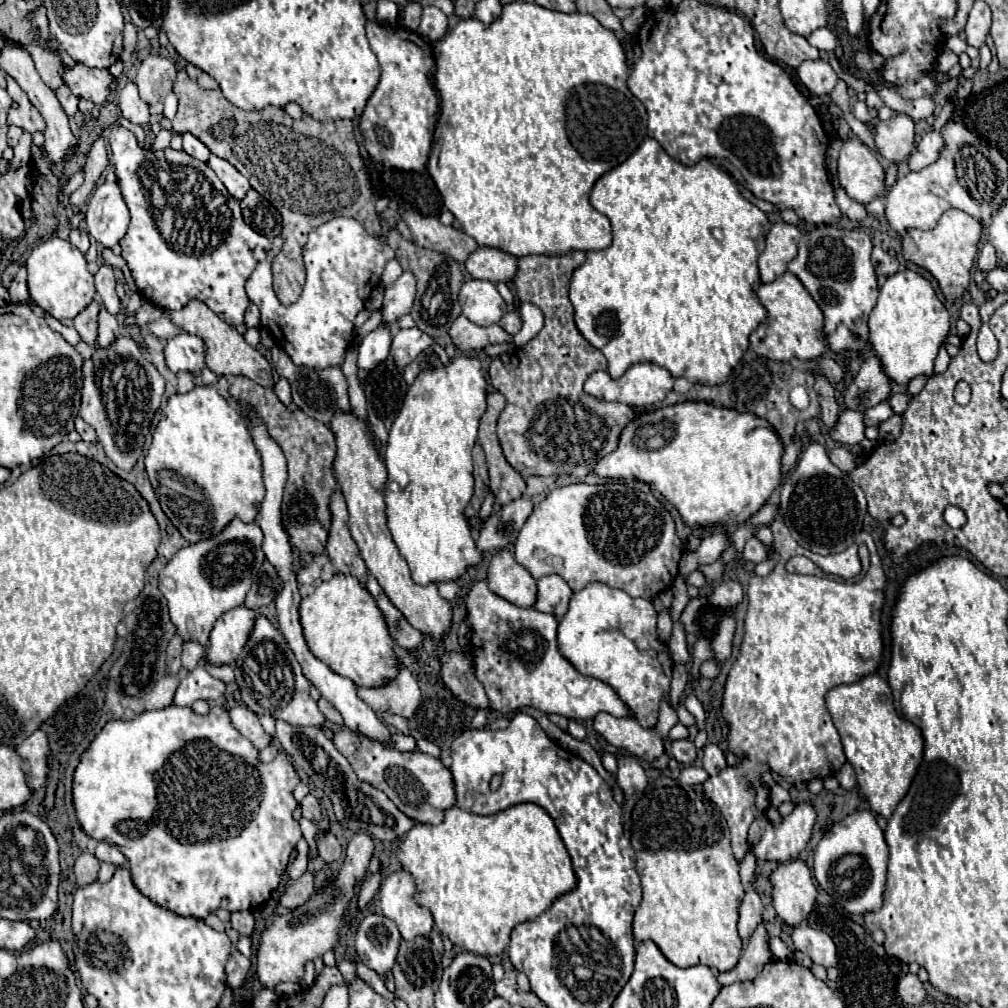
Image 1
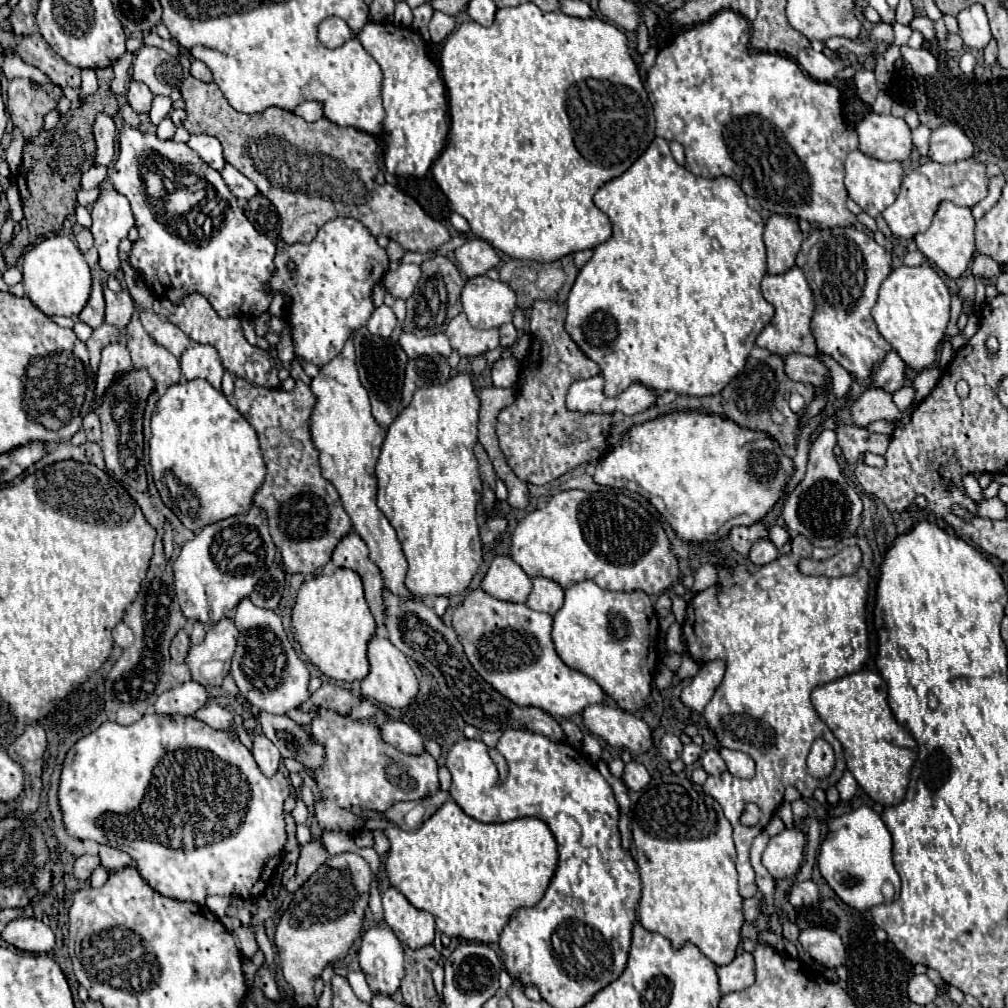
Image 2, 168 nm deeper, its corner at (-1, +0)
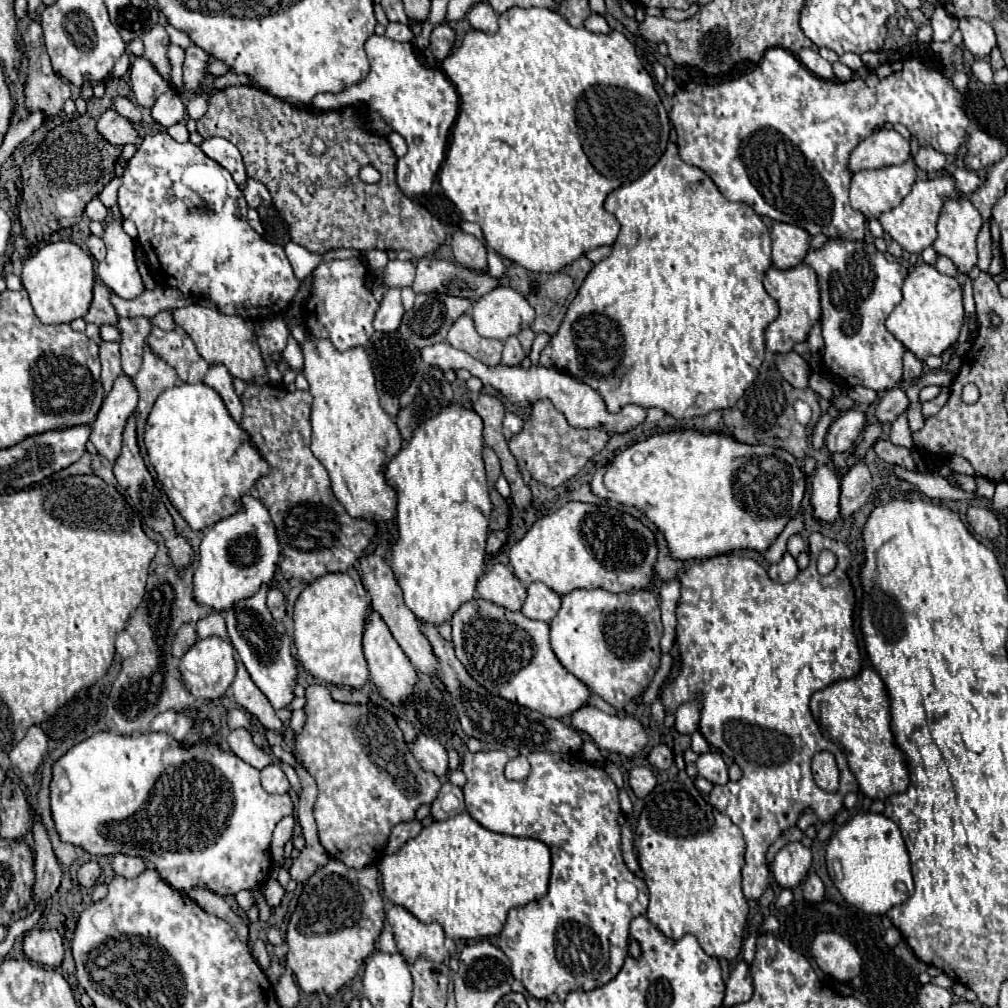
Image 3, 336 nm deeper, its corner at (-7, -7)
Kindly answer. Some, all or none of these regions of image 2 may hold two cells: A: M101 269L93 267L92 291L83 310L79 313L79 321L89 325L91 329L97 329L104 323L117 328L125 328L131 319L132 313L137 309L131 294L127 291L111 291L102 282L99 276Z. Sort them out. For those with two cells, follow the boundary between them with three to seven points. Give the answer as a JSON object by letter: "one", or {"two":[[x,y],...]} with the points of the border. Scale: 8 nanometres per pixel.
{"A":{"two":[[104,284],[101,289],[105,302],[104,322]]}}

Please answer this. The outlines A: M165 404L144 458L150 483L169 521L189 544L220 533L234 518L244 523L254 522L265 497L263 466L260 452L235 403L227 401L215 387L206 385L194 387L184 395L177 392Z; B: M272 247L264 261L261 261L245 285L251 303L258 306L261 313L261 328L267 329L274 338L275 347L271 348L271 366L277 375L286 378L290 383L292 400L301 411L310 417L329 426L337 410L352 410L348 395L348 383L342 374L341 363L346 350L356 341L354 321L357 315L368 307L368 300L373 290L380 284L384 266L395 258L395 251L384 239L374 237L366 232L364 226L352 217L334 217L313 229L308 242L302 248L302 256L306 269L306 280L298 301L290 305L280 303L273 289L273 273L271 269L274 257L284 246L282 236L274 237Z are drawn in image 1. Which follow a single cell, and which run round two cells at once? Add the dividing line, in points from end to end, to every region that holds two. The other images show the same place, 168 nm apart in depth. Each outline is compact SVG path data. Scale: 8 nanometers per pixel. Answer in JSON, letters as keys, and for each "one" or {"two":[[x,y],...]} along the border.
{"A":"one","B":{"two":[[276,345],[279,345],[289,358],[298,365],[316,369],[340,366]]}}

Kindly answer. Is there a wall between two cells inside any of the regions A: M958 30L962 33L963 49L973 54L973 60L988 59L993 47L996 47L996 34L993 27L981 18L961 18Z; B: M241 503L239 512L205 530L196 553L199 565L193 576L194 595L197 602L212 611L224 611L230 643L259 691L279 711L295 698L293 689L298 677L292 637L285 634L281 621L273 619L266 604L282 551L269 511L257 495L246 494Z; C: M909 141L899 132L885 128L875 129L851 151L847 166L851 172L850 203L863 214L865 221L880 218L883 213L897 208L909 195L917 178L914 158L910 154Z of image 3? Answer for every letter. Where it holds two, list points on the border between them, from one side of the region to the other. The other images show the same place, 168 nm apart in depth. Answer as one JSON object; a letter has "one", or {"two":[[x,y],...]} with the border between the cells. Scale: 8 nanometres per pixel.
{"A":"one","B":{"two":[[271,584],[265,582],[252,595],[240,599],[224,611]]},"C":{"two":[[910,157],[901,163],[861,169],[851,174]]}}

